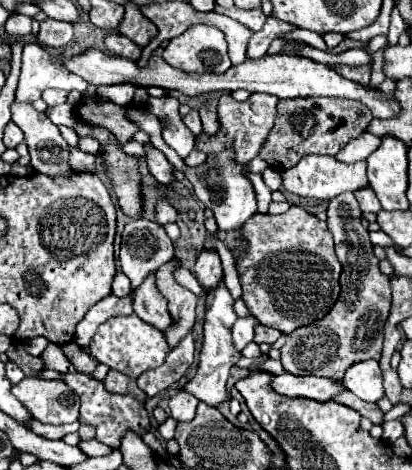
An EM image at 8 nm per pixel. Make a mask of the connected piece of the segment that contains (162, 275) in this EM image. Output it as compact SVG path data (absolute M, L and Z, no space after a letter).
M173 258L165 266L161 266L161 270L157 270L157 288L163 294L163 298L169 302L169 314L173 318L173 324L165 332L169 348L175 348L187 334L193 332L195 304L197 304L197 296L175 282L173 268L177 266L179 260Z

